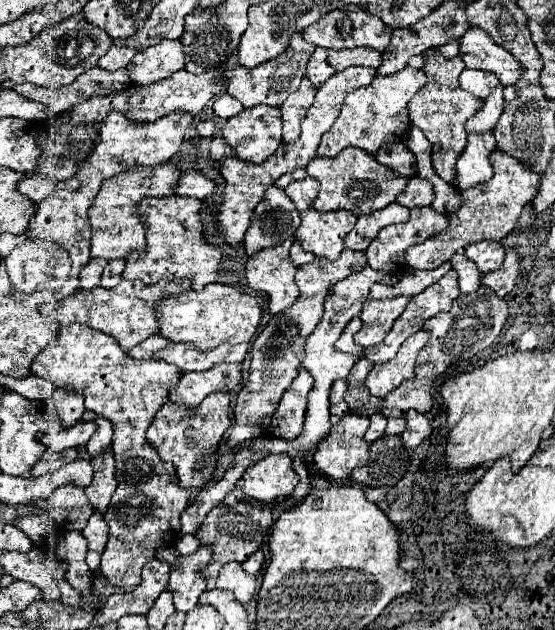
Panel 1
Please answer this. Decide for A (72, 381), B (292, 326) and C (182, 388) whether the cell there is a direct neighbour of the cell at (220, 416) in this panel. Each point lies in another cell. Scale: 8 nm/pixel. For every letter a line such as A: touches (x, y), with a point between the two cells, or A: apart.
A: touches (158, 453)
B: touches (232, 419)
C: touches (200, 401)

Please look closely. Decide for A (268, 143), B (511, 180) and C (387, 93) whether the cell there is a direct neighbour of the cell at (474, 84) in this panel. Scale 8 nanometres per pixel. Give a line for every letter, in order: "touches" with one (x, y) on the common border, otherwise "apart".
A: apart
B: apart
C: apart

